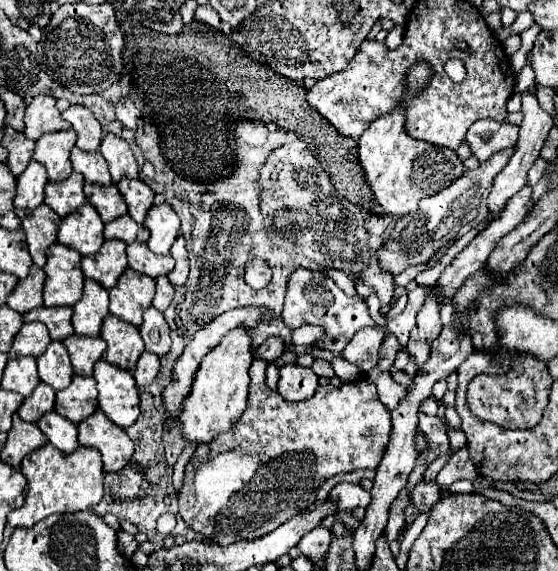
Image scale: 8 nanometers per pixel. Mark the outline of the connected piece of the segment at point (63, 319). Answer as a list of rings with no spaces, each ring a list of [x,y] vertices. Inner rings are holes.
[[[37,307],[27,313],[23,313],[23,321],[41,321],[47,325],[49,335],[53,341],[63,341],[67,335],[73,335],[73,325],[71,325],[71,307]]]

